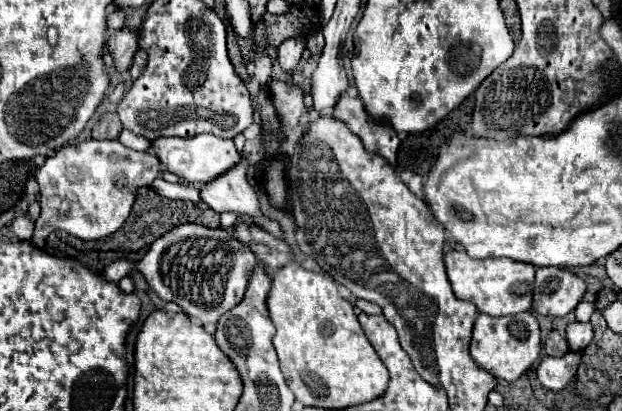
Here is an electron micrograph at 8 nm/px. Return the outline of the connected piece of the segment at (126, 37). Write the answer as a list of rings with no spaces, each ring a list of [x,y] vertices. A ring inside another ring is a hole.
[[[114,30],[114,32],[108,32],[108,50],[114,58],[114,66],[120,74],[124,74],[130,64],[132,64],[132,56],[134,52],[138,50],[138,32],[134,30]]]

